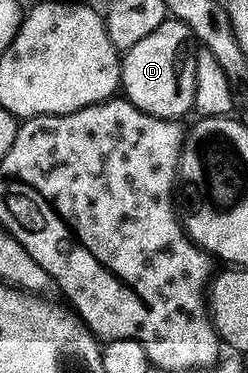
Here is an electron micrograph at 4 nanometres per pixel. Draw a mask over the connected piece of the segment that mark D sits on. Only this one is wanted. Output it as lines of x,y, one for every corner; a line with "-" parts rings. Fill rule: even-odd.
168,17
149,35
123,52
120,82
123,96
136,109
156,118
177,120
193,108
195,61
193,30
180,20

